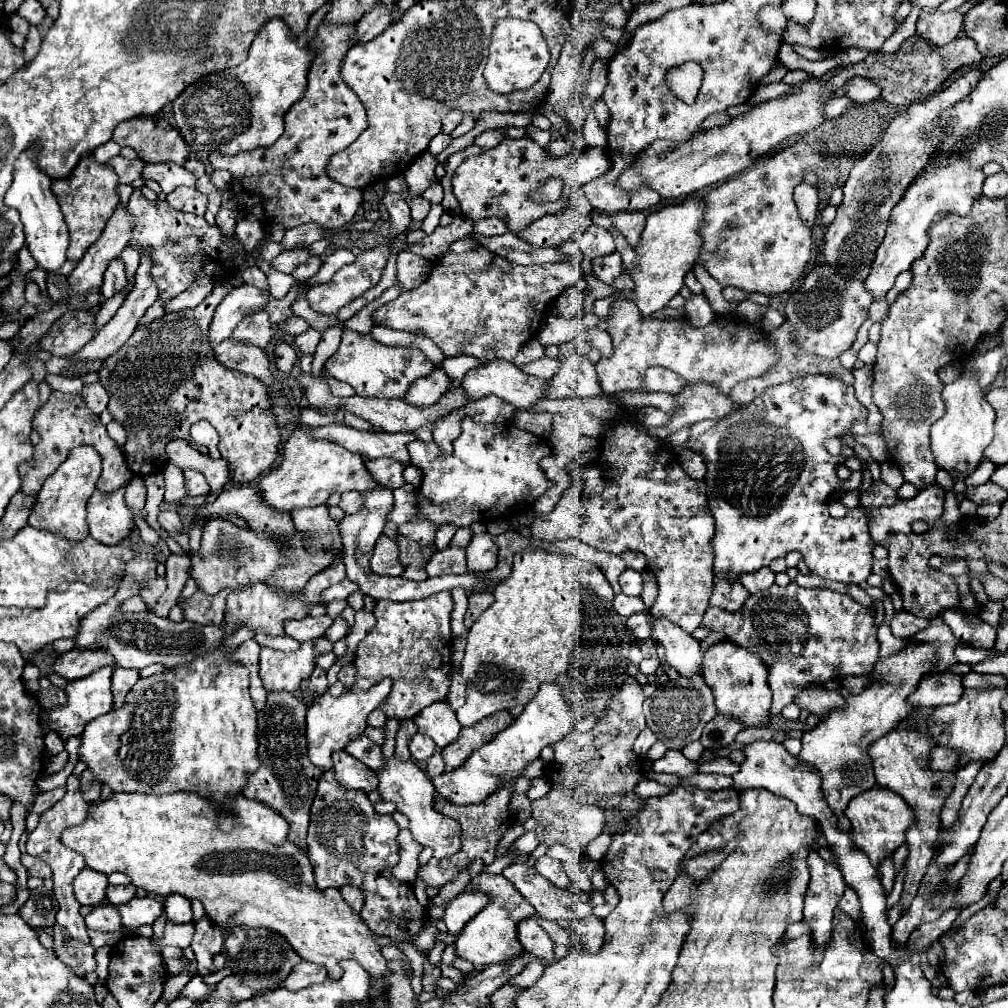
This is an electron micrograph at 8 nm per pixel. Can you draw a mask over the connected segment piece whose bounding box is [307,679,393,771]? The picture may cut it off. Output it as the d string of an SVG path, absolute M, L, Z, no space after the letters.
M383 679L367 691L345 691L339 697L323 693L307 711L307 749L313 765L321 769L331 769L331 751L343 749L353 735L359 735L367 727L367 715L377 709L391 691L391 679Z

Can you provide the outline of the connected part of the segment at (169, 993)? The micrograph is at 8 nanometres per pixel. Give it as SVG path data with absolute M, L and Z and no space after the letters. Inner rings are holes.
M183 969L179 975L175 975L175 977L169 977L167 979L167 983L163 985L163 995L161 995L161 999L163 1001L167 1001L167 1003L171 1003L179 993L181 993L181 989L185 987L185 983L191 979L191 975L187 975L187 969Z

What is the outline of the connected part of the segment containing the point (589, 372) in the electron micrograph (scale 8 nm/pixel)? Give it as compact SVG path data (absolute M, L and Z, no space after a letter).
M571 353L561 361L559 373L545 383L547 399L573 399L573 397L595 397L601 395L595 365L583 353Z

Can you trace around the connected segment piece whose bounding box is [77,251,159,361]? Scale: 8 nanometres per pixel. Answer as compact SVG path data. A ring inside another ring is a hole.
M141 251L141 263L139 263L139 269L137 269L137 275L135 275L135 287L133 291L127 295L125 303L119 307L119 311L115 313L115 317L105 325L101 327L101 331L95 335L95 339L91 339L91 343L87 343L79 353L77 353L77 361L103 361L107 359L109 355L113 355L129 337L131 333L135 331L139 319L145 315L145 311L155 303L157 295L159 295L159 289L155 287L155 281L151 279L151 255L147 255L147 251Z

